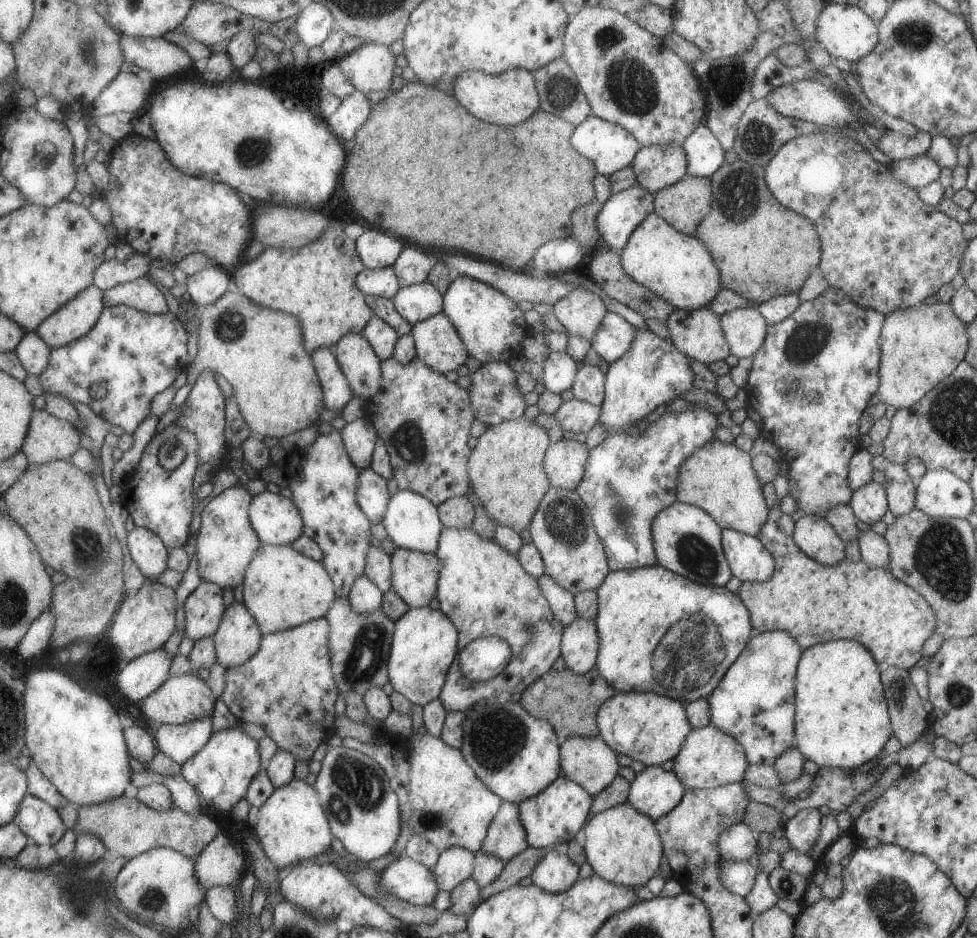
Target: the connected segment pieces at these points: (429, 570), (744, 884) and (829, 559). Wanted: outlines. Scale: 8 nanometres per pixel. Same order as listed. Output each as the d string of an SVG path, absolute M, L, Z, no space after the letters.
M395 546L390 555L390 565L392 589L409 608L427 606L436 596L440 567L436 555Z
M720 860L718 877L730 893L744 897L754 885L757 866L753 861Z
M802 514L794 522L791 537L797 548L816 563L833 567L845 560L845 542L823 517Z

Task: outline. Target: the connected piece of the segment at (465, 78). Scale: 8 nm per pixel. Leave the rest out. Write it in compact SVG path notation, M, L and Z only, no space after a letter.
M512 68L505 72L488 75L479 71L461 71L453 82L456 101L475 118L491 124L521 124L531 114L540 110L539 97L532 72Z

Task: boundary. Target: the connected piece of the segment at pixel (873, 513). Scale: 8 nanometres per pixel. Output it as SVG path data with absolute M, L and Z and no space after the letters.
M871 480L852 491L852 497L848 505L856 519L871 526L874 522L879 522L881 516L887 512L885 489L882 484Z

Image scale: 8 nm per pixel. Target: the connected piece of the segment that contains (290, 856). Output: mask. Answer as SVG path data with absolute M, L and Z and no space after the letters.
M294 778L285 786L274 788L271 796L258 808L257 816L257 822L251 831L264 855L279 869L291 868L291 864L299 863L300 860L302 862L309 861L309 858L315 860L315 856L327 853L328 849L331 850L330 844L334 836L331 834L328 820L315 789L304 780L300 781Z

